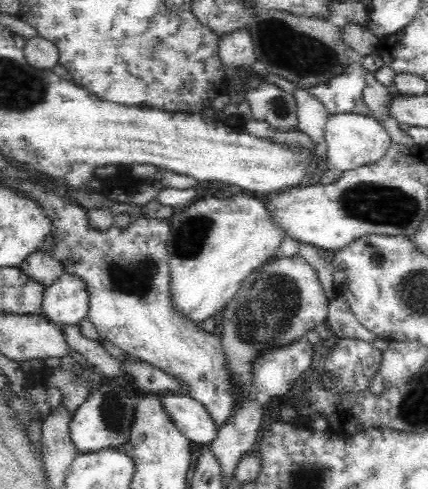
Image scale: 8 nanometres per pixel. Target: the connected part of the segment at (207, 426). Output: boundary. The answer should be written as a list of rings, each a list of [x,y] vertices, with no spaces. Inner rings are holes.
[[[161,394],[164,408],[174,425],[192,443],[210,446],[216,439],[217,427],[210,412],[196,398]]]

